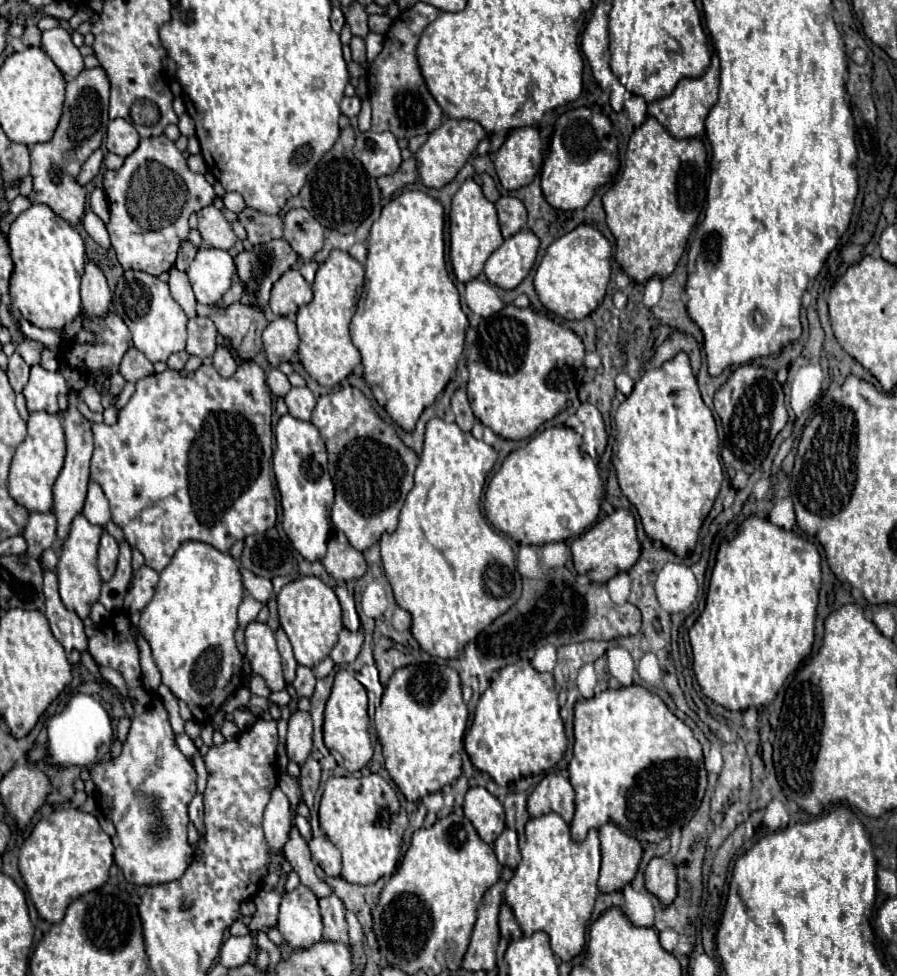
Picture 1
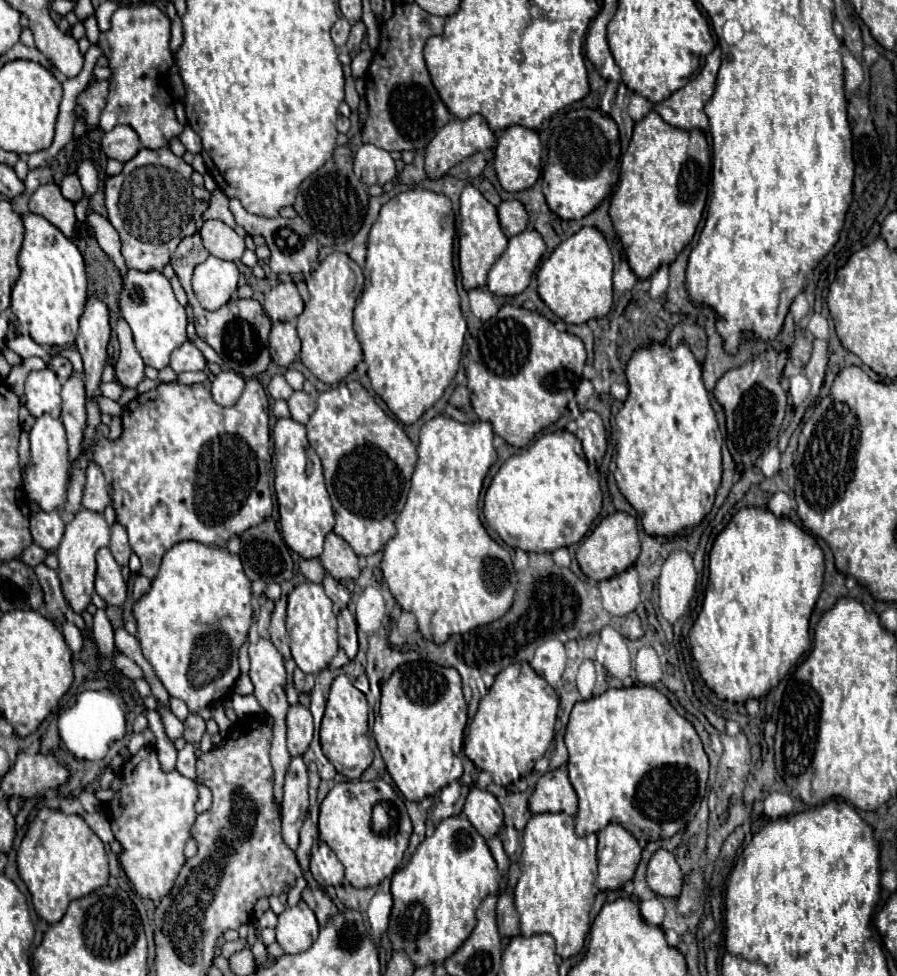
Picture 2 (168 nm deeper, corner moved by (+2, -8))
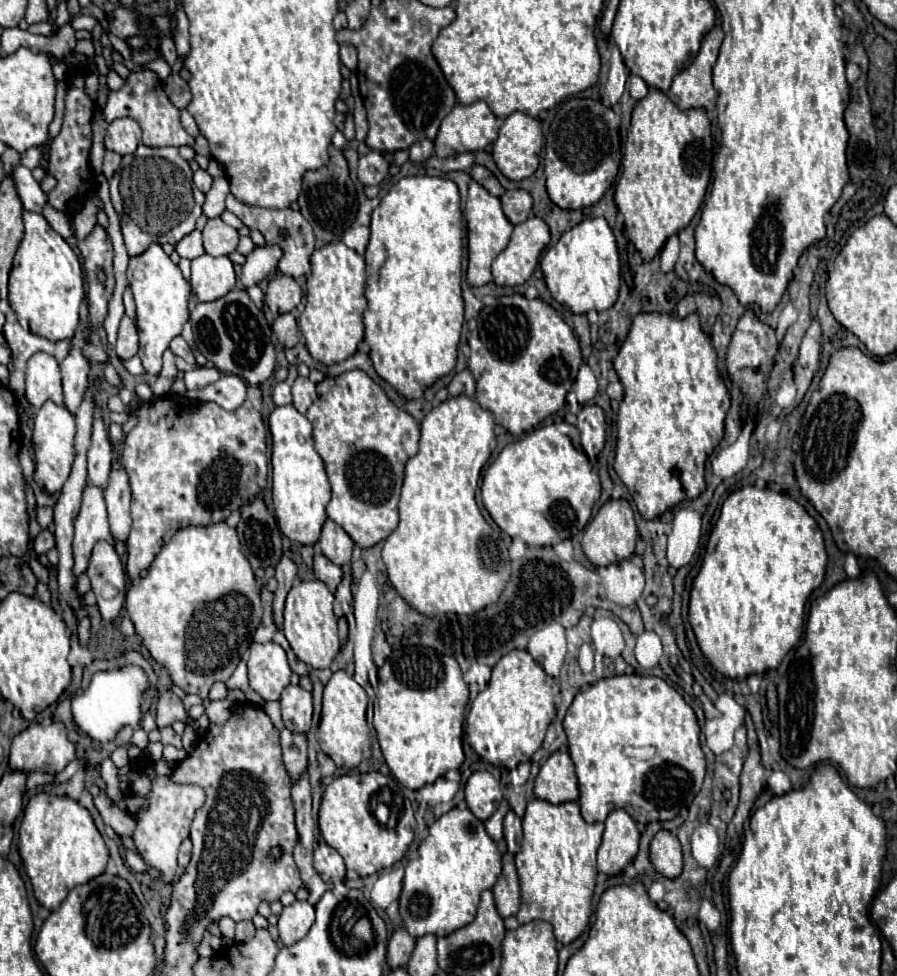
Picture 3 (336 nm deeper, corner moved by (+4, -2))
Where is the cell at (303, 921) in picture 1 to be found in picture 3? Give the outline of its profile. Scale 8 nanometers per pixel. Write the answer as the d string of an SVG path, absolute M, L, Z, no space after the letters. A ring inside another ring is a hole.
M295 900L291 906L285 906L277 922L281 942L285 946L291 946L303 940L313 922L315 922L315 908L307 900Z

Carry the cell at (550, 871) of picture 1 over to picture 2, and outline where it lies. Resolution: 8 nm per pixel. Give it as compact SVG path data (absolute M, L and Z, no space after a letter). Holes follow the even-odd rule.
M565 812L533 814L523 832L519 868L521 876L515 886L515 906L521 916L521 934L551 934L561 958L581 952L591 928L589 912L595 900L597 836L577 836L575 818Z

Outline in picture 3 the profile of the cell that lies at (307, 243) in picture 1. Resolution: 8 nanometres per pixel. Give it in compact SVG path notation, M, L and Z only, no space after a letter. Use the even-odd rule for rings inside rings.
M231 194L227 196L227 210L233 212L247 228L251 230L259 230L265 240L271 246L279 246L283 250L283 256L279 258L279 272L299 278L309 274L309 258L313 254L313 246L315 246L315 236L311 230L311 224L295 210L285 208L285 210L271 210L271 208L259 208L259 206L247 206L237 202Z

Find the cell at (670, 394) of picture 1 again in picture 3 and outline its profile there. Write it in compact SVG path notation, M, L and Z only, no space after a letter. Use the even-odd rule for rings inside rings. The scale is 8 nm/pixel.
M639 314L635 316L633 320L633 326L627 334L627 340L623 342L615 362L613 362L615 370L617 370L617 376L621 380L621 384L625 386L625 396L619 404L619 412L617 412L617 450L615 450L615 462L613 462L613 468L617 472L617 476L621 478L621 482L627 486L639 514L645 518L645 520L657 520L661 514L665 514L667 510L675 508L679 502L683 500L695 500L699 498L701 492L705 492L707 488L707 482L705 482L705 462L709 458L709 454L713 454L715 446L721 442L723 438L723 426L725 426L725 414L729 410L729 404L731 404L731 398L729 398L729 392L723 384L723 380L719 378L719 372L717 372L717 364L715 364L715 350L711 346L711 340L707 334L701 332L699 328L699 318L697 314L691 314L683 320L675 318L675 316L667 316L667 314Z

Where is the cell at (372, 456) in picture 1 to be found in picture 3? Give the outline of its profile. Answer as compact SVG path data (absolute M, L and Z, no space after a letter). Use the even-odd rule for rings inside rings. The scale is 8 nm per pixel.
M363 370L323 378L317 384L317 400L307 410L307 420L313 424L315 450L325 464L333 490L327 516L337 522L359 548L379 544L397 528L397 502L405 462L417 454L419 424L391 404L383 388Z

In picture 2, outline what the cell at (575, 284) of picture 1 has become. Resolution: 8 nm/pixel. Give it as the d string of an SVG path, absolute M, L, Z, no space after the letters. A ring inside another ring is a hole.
M583 226L577 234L561 242L537 272L539 296L567 324L585 324L589 318L605 316L613 306L613 258L605 236Z

